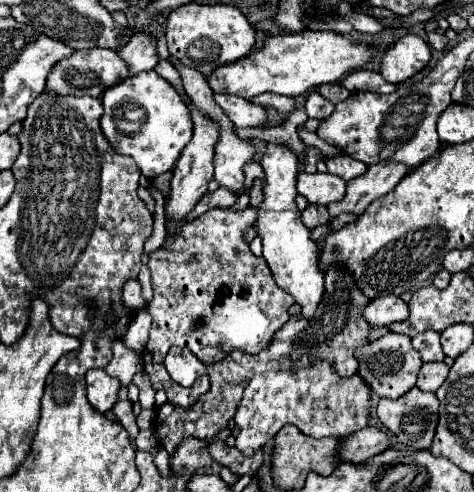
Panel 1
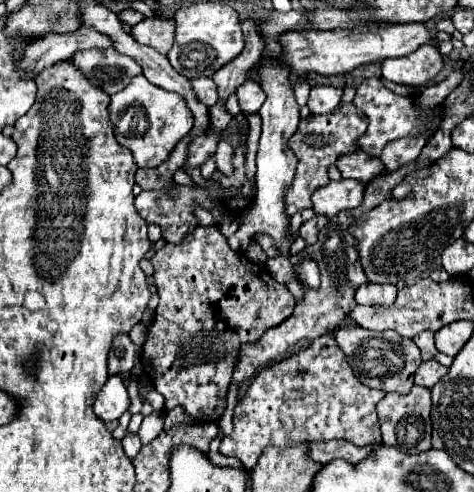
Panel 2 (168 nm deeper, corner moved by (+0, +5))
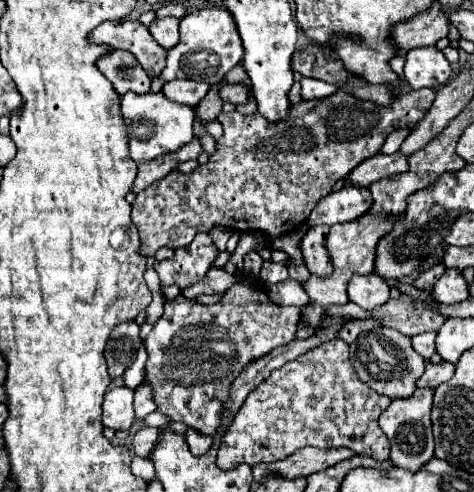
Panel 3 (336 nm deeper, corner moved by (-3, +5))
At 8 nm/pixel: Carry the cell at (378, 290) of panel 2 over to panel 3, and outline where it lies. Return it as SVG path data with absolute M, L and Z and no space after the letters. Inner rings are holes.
M376 273L356 275L348 283L348 299L366 311L372 311L390 299L390 287Z

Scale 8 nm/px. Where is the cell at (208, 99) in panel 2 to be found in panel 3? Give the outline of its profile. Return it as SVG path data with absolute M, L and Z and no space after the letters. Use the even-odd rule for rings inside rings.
M174 79L174 81L164 83L162 93L170 101L196 107L204 99L208 89L210 89L208 83L196 83L196 81L190 81L190 79Z

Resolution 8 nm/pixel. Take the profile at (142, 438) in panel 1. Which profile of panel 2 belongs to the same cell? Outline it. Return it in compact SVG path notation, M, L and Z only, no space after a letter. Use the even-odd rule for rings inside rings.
M153 411L151 415L147 415L141 423L141 429L139 429L139 439L143 445L151 443L159 433L163 431L163 413L157 413Z

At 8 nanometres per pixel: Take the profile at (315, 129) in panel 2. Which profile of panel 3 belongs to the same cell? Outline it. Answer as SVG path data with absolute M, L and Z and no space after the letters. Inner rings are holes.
M338 89L328 99L294 103L288 119L280 119L280 123L268 123L268 119L264 119L260 113L220 113L218 121L224 129L224 135L216 141L216 151L208 157L206 165L198 165L190 173L172 171L136 195L136 201L132 203L132 223L140 233L140 255L154 257L160 247L186 247L196 233L208 233L214 227L260 233L270 243L286 233L292 233L308 219L316 203L332 191L338 179L344 179L356 165L380 151L392 131L416 129L418 121L432 107L434 95L436 93L432 89L408 91L400 93L390 105L378 105Z

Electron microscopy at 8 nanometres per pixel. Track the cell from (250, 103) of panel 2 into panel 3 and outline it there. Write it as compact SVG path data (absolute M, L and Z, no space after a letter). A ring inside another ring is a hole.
M222 83L220 87L220 97L222 101L230 101L230 103L246 103L248 101L248 89L240 83Z

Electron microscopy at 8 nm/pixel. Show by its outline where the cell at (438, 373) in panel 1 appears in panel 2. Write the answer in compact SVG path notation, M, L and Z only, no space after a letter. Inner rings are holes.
M431 359L431 361L423 361L415 373L415 385L421 387L433 387L437 381L441 381L441 377L447 373L449 369L443 367L439 361Z

